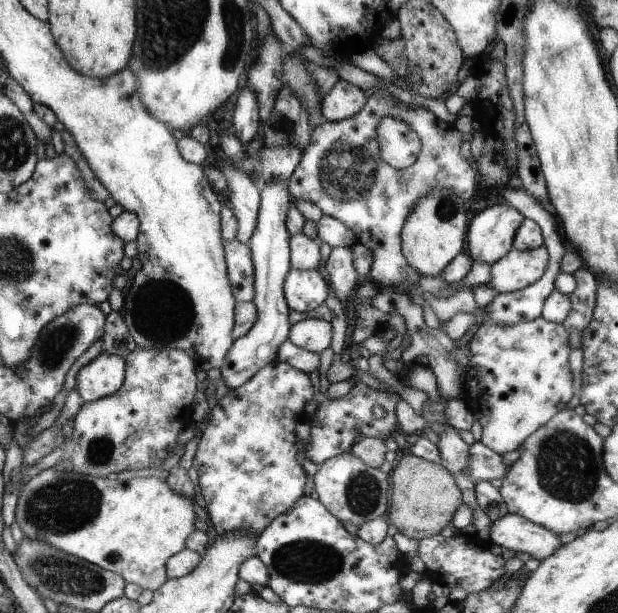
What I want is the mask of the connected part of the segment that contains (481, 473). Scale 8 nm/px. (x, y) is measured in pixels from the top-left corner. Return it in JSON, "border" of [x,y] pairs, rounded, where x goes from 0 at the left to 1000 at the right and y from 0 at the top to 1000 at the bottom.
{"border":[[[769,719],[761,728],[761,760],[757,772],[767,790],[775,781],[814,783],[825,768],[828,757],[814,752],[812,742],[788,731],[778,719]]]}

